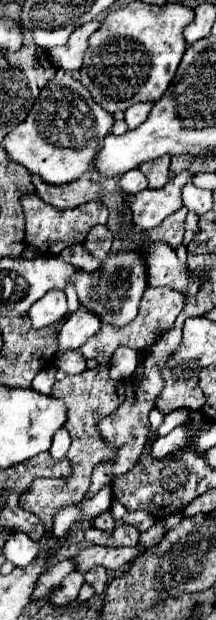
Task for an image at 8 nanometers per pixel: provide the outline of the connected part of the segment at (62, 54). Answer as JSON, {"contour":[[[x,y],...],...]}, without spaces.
{"contour":[[[92,20],[80,28],[76,28],[68,42],[64,46],[58,46],[58,48],[52,48],[50,50],[50,60],[56,68],[62,68],[62,70],[80,70],[82,66],[82,54],[84,50],[88,48],[88,38],[92,32],[96,32],[100,26],[100,22]]]}

